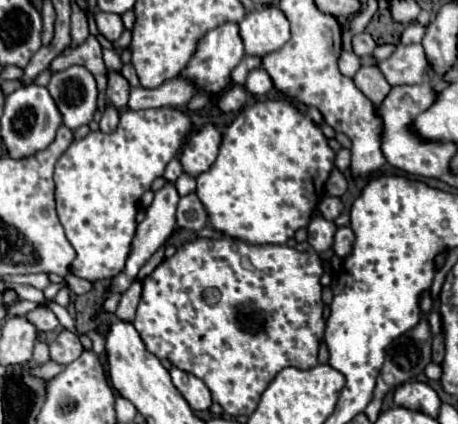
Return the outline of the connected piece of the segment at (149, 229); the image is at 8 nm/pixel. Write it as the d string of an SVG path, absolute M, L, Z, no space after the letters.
M165 183L165 185L155 193L155 199L153 199L153 203L151 203L149 209L147 209L145 219L139 223L139 231L137 231L137 235L135 235L135 251L131 251L131 259L127 259L127 267L123 269L123 273L119 273L119 275L113 279L113 285L111 285L109 293L107 293L107 299L105 299L105 303L101 305L103 311L107 311L107 313L113 313L113 311L115 311L115 307L117 307L117 303L119 303L119 293L123 293L123 291L135 281L137 271L147 263L147 259L149 259L149 257L169 239L169 235L175 231L175 209L177 209L177 201L179 201L179 193L177 193L177 189L175 189L173 183Z

